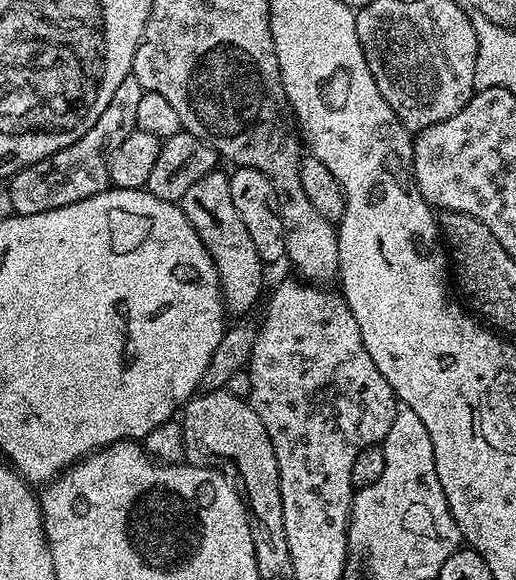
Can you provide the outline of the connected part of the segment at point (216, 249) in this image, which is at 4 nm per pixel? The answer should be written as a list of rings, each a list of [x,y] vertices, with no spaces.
[[[222,169],[208,173],[208,177],[200,177],[196,185],[191,185],[188,193],[180,200],[184,217],[196,229],[200,241],[208,249],[212,261],[218,270],[218,285],[222,288],[222,301],[231,316],[242,317],[245,311],[250,311],[258,303],[262,295],[263,261],[257,253],[256,245],[252,243],[248,227],[244,225],[236,204],[232,201],[230,175]]]

